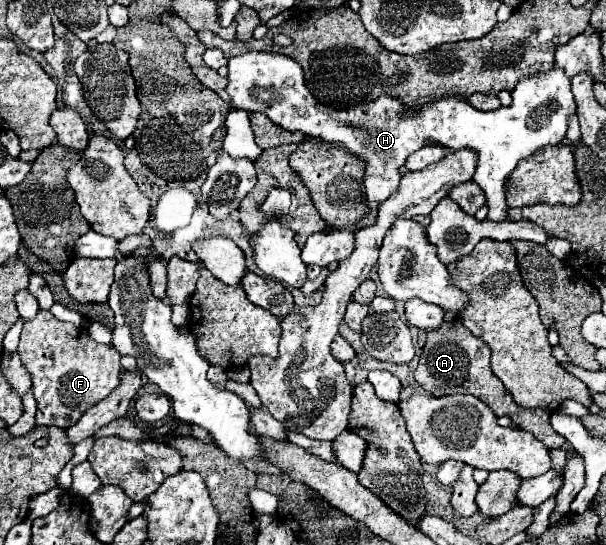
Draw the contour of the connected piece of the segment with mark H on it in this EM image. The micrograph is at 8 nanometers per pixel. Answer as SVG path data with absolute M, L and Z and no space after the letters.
M246 52L228 60L228 94L234 100L234 108L246 112L262 112L274 124L286 130L298 130L310 138L322 138L346 148L352 156L366 164L366 200L368 212L358 224L350 224L344 230L322 230L308 236L302 248L302 262L328 266L342 262L354 250L354 236L360 228L368 228L376 222L380 204L398 188L400 168L406 158L424 148L426 144L444 146L450 150L474 150L478 156L474 182L486 196L490 222L504 222L508 218L508 206L504 200L504 178L516 168L522 158L532 156L536 150L552 144L558 146L566 138L568 116L576 112L576 102L570 88L570 78L552 68L546 74L522 78L512 92L512 106L482 112L458 98L442 98L420 108L404 106L396 96L384 94L368 104L354 108L330 108L320 104L304 82L304 72L298 62L284 54Z

